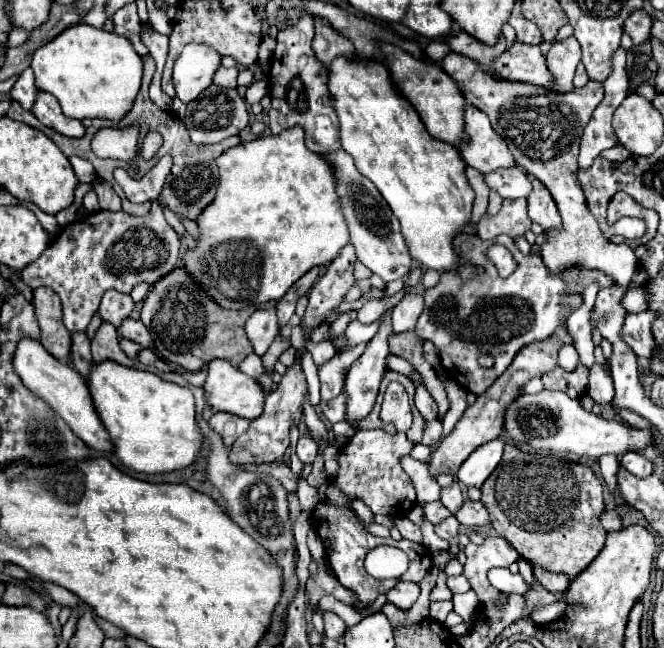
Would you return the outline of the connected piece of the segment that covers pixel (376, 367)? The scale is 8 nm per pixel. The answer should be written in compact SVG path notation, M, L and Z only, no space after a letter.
M388 310L388 312L384 312L380 316L380 328L378 328L378 332L368 342L364 354L350 366L350 370L346 374L344 392L348 396L348 420L350 420L350 424L354 424L356 420L364 418L372 410L372 406L376 402L378 386L380 386L380 380L382 380L382 376L386 372L386 356L390 354L390 350L388 350L388 336L390 334L392 334L392 310Z

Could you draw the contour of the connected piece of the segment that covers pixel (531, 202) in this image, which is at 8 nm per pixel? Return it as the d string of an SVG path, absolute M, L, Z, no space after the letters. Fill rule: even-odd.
M528 174L528 178L534 184L532 194L528 196L528 216L534 222L538 222L546 232L548 230L560 230L562 218L560 218L560 212L556 208L556 202L554 202L552 194L548 192L548 188L540 180L536 180L530 174Z

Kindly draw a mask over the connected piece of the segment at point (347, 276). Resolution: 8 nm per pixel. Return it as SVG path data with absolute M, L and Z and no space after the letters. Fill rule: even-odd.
M346 244L340 254L328 264L324 276L314 284L310 292L310 302L306 308L306 314L302 318L302 330L304 336L308 338L310 330L320 324L320 320L342 302L344 294L350 290L354 284L352 276L352 266L354 266L356 254L350 244Z

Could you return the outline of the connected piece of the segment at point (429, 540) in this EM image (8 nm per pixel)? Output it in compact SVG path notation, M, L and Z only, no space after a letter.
M424 521L423 525L421 526L421 531L423 534L423 543L422 543L423 546L426 546L426 548L428 548L428 550L431 552L435 552L439 550L448 551L450 547L449 542L439 538L435 534L433 530L433 525L431 524L430 526L428 525L428 529L427 529L427 525L425 526L425 523L427 524L427 521Z

